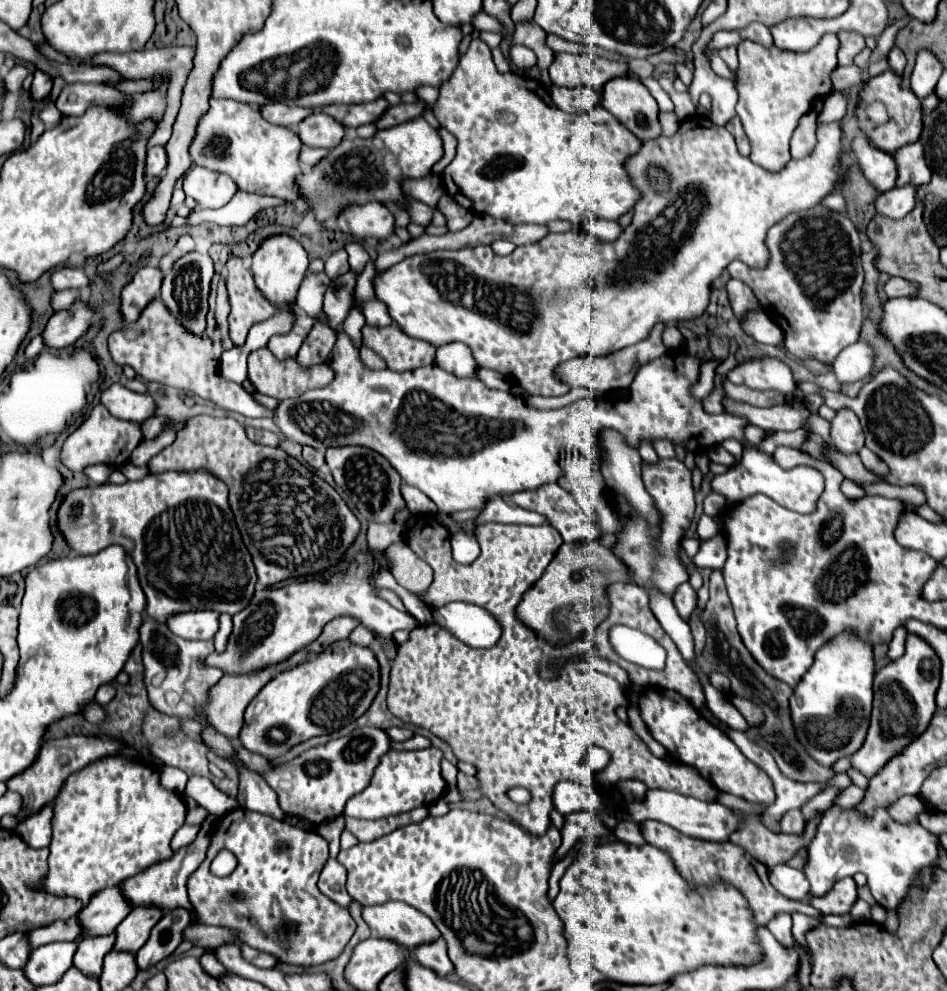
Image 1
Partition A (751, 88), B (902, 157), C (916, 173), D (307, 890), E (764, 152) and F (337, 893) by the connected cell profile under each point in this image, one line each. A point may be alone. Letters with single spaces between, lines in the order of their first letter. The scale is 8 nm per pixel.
A E
B C
D
F

